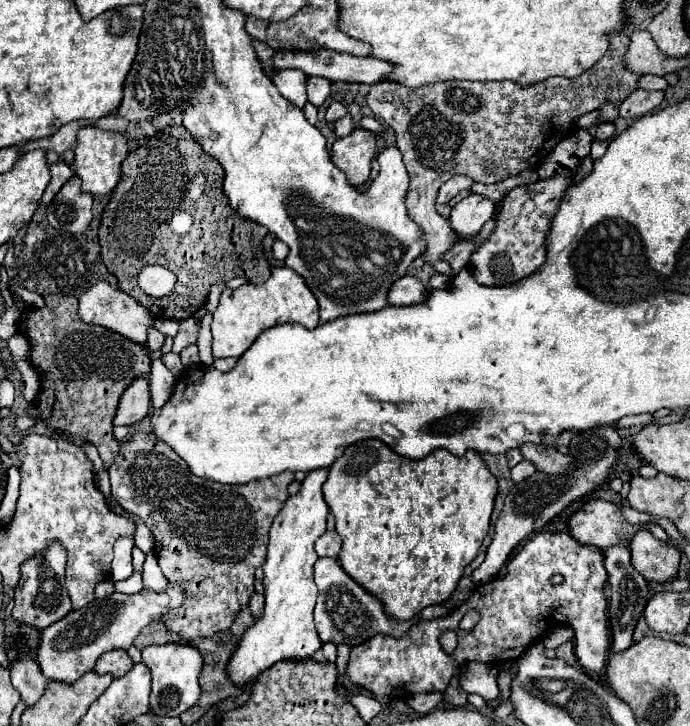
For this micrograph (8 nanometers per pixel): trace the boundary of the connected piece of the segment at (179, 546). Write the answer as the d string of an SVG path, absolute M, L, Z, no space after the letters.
M139 430L119 446L115 460L109 466L109 476L113 498L151 528L155 538L155 554L159 556L159 566L165 578L183 584L187 590L185 602L161 620L171 628L171 632L177 632L187 640L227 630L233 624L239 608L249 604L249 598L255 590L255 568L263 566L265 562L271 522L281 510L283 502L289 498L287 488L295 480L295 474L283 472L279 476L251 480L247 484L219 484L195 476L185 460L179 458L177 452L173 452L163 440L159 440L153 432Z

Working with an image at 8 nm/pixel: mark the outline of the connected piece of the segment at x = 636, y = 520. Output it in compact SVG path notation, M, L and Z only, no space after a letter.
M623 506L623 516L625 516L625 520L627 520L629 524L647 524L647 522L653 520L653 516L643 514L643 512L637 512L637 510L633 510L633 508L625 508L625 506Z

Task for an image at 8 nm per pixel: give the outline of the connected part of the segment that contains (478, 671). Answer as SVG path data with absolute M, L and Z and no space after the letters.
M467 664L463 668L463 674L459 676L461 688L471 694L479 694L485 700L493 700L499 690L497 690L497 674L499 670L489 664Z

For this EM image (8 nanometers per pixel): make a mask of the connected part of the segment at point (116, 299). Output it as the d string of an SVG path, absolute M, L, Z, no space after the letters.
M97 282L91 286L81 298L79 298L79 318L81 320L95 320L95 324L103 324L105 328L119 332L121 336L127 336L129 340L137 344L147 344L147 330L155 326L155 316L143 308L135 298L125 294L123 290L115 290L109 286L109 282Z

